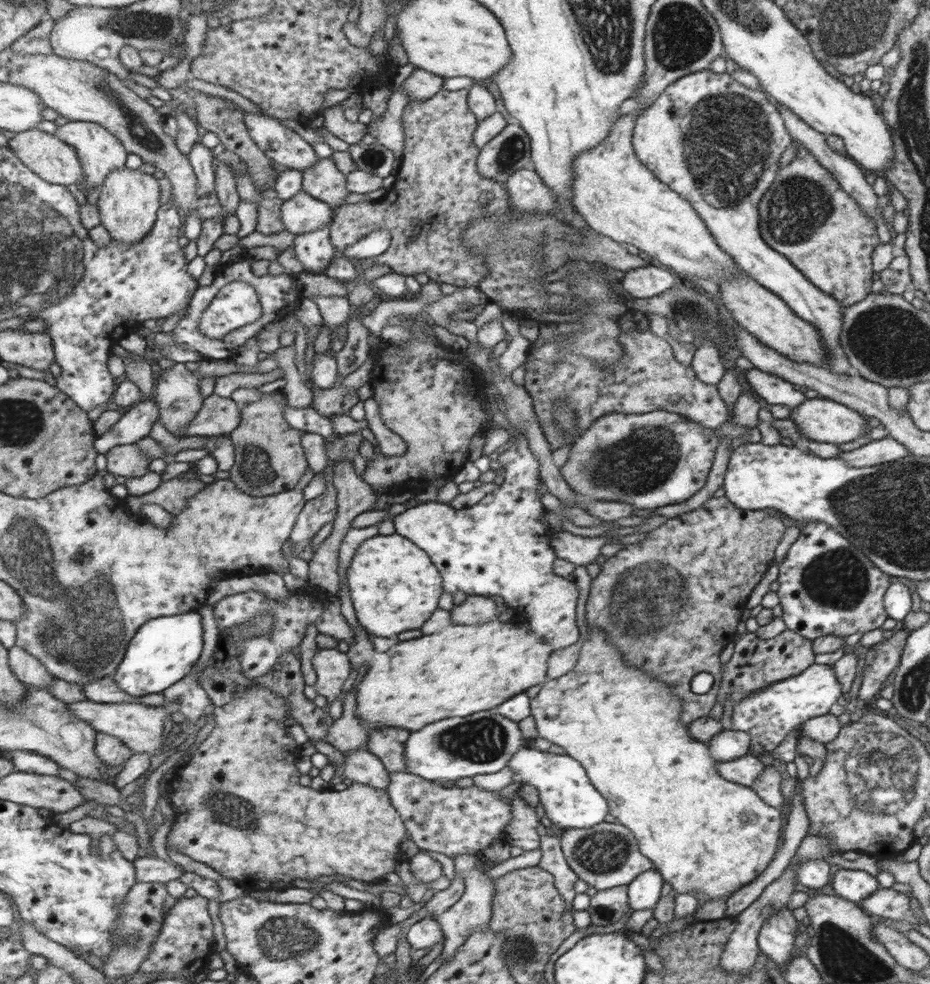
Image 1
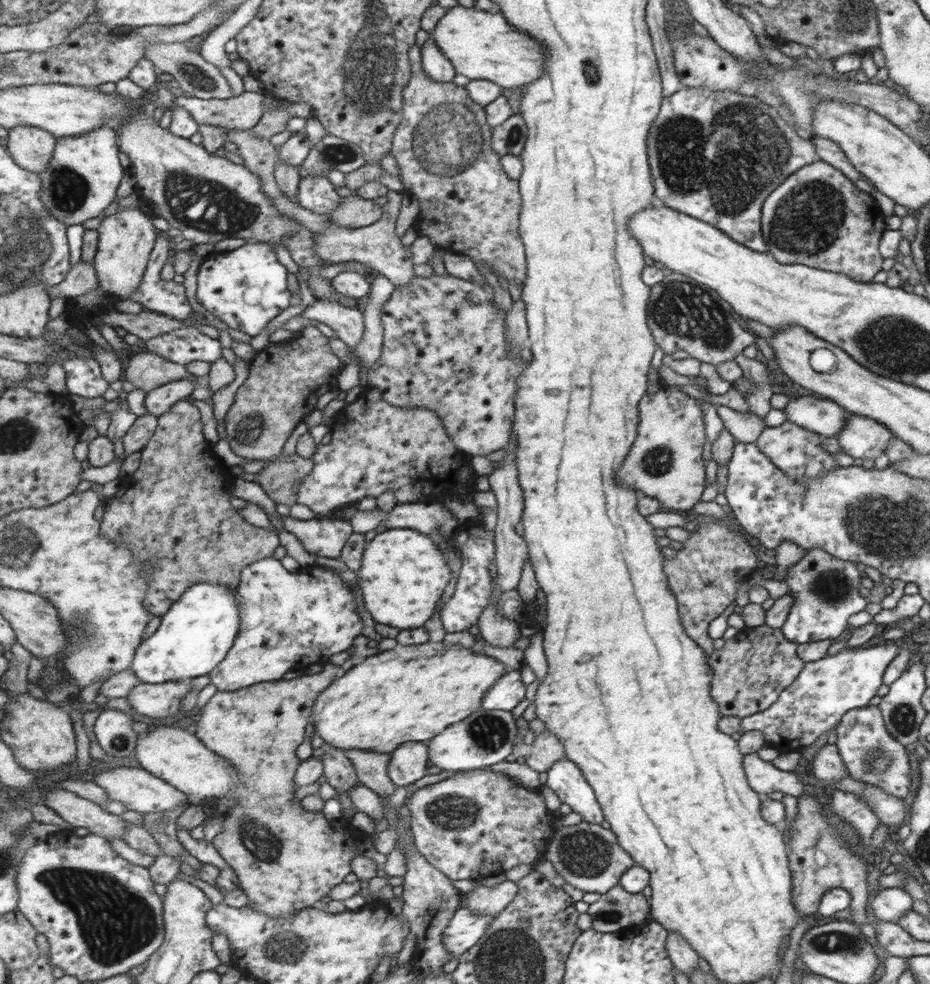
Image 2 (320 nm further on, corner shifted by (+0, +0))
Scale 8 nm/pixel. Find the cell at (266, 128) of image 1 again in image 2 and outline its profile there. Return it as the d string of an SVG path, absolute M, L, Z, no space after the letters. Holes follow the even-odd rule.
M305 176L297 196L303 208L317 214L331 215L342 203L342 197L337 194L335 186L321 176Z

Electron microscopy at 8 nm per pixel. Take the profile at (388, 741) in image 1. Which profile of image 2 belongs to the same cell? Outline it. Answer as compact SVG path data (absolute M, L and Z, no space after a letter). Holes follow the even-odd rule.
M404 742L390 752L386 768L390 781L397 786L407 786L426 773L425 764L428 760L426 742Z

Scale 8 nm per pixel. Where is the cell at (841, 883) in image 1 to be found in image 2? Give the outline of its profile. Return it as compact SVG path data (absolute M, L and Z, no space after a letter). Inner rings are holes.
M901 887L883 888L881 891L873 895L871 899L871 910L874 916L881 922L898 922L898 918L906 914L912 908L911 896Z

